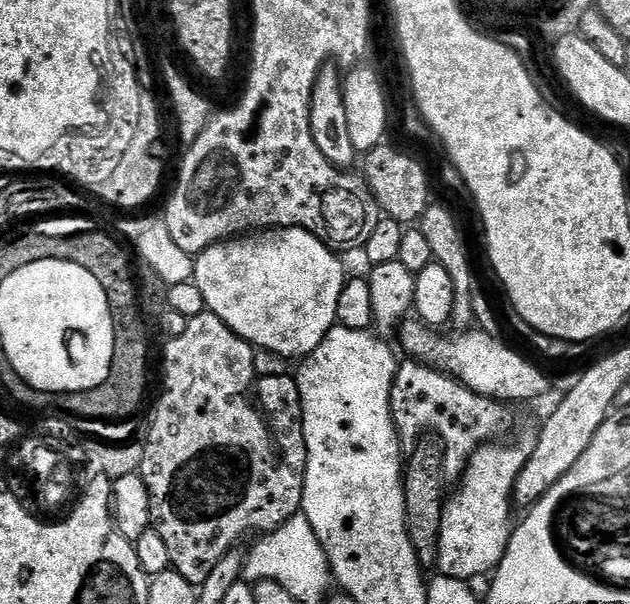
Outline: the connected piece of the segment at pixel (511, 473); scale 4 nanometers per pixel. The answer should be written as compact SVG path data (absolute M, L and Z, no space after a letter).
M502 444L482 445L474 452L466 472L457 482L458 490L455 493L453 490L445 504L436 566L439 574L469 582L472 577L493 574L504 559L510 535L516 528L515 518L510 518L514 484L530 457L530 449L522 445Z

